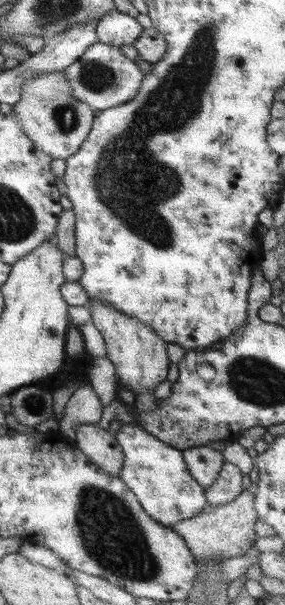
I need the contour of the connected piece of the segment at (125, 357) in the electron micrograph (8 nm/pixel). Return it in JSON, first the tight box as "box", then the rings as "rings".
{"box":[88,300,169,394],"rings":[[[90,300],[88,308],[92,314],[92,323],[100,330],[107,346],[107,358],[115,365],[118,382],[133,394],[145,394],[167,380],[169,358],[167,358],[167,342],[149,326],[139,322],[137,318],[127,316],[103,300]]]}

